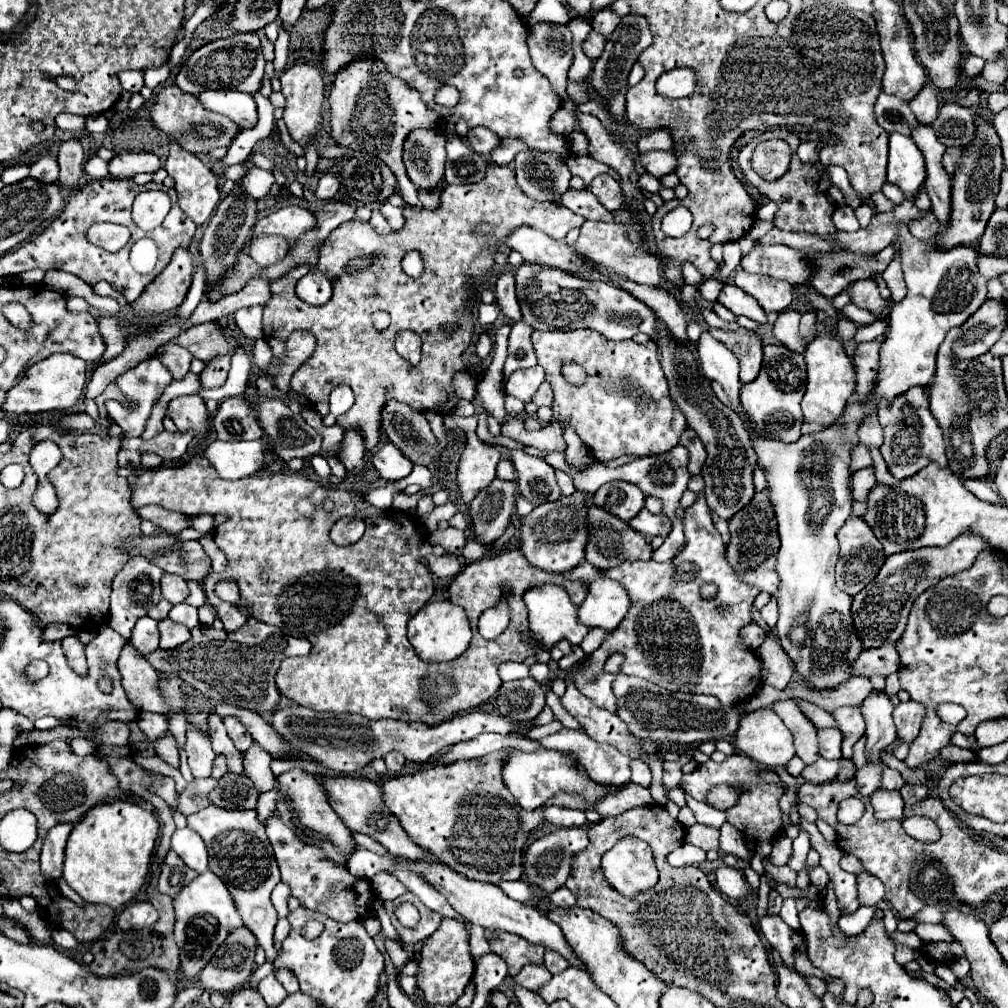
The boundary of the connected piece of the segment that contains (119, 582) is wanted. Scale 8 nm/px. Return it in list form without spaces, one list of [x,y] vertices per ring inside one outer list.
[[[134,556],[126,562],[126,566],[122,568],[122,572],[114,578],[112,584],[112,600],[110,600],[110,620],[108,624],[124,638],[128,638],[132,634],[132,628],[136,624],[138,618],[146,616],[148,610],[152,606],[156,606],[162,598],[160,594],[160,578],[162,578],[162,570],[154,564],[150,564],[146,558]]]

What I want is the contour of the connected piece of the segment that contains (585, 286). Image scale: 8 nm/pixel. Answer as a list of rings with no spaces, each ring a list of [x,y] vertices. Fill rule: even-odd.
[[[524,262],[516,270],[516,296],[524,322],[532,330],[576,330],[590,328],[608,340],[630,340],[636,332],[656,336],[656,314],[632,294],[602,280],[584,280],[564,270]]]

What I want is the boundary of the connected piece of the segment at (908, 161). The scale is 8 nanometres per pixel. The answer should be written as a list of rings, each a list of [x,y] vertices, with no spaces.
[[[890,134],[888,182],[896,184],[906,200],[914,200],[926,180],[926,162],[910,136]]]

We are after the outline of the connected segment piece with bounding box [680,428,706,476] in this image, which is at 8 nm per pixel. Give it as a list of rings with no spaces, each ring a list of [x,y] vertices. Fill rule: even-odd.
[[[686,428],[682,432],[682,436],[680,436],[680,444],[684,444],[686,450],[688,450],[688,454],[690,454],[690,466],[688,466],[690,474],[692,476],[700,474],[700,468],[702,468],[702,464],[706,460],[706,450],[704,450],[700,438],[696,436],[696,432],[692,428]]]

